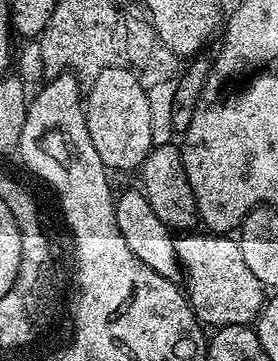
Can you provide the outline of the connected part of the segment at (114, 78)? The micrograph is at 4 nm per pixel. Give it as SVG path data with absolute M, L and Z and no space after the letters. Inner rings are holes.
M131 67L103 68L97 76L91 77L86 88L84 117L86 130L90 132L90 142L98 150L105 168L120 172L139 169L144 163L146 154L154 147L154 134L150 130L148 89Z

